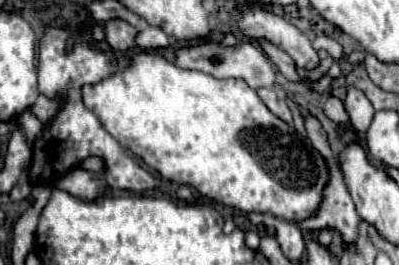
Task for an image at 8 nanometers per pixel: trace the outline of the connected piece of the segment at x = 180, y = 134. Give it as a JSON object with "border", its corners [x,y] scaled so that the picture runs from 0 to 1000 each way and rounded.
{"border":[[[348,200],[323,253],[293,268],[283,291],[243,321],[213,321],[208,381],[313,562],[348,585],[404,668],[479,698],[509,743],[544,766],[614,804],[679,804],[749,842],[789,811],[810,758],[810,713],[830,675],[815,592],[774,532],[759,532],[734,472],[684,434],[644,343],[604,298],[549,306],[504,268],[439,253],[404,208]]]}

